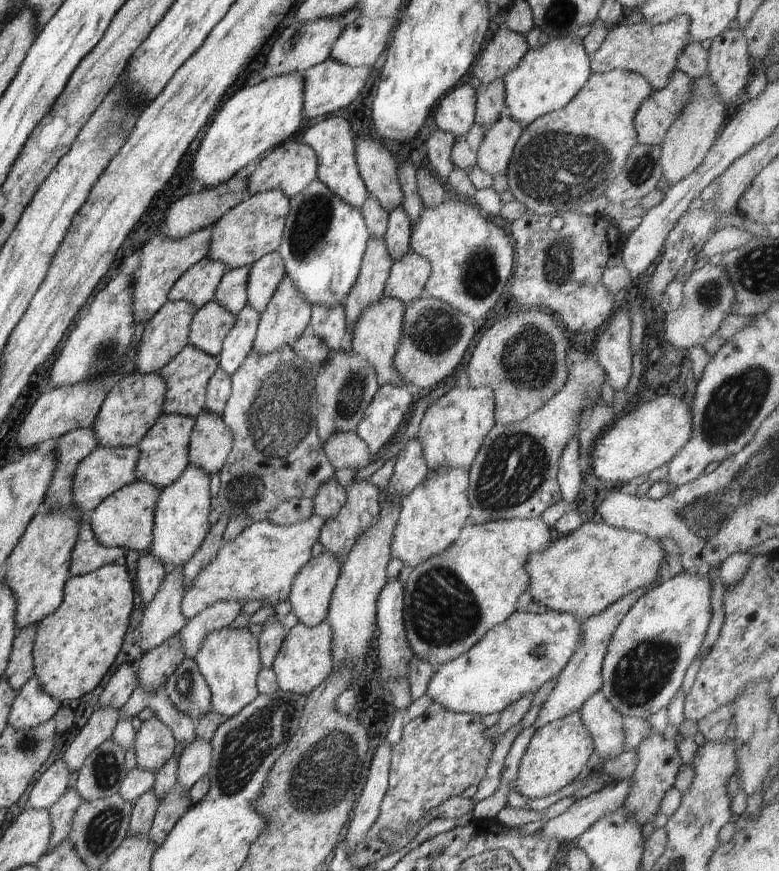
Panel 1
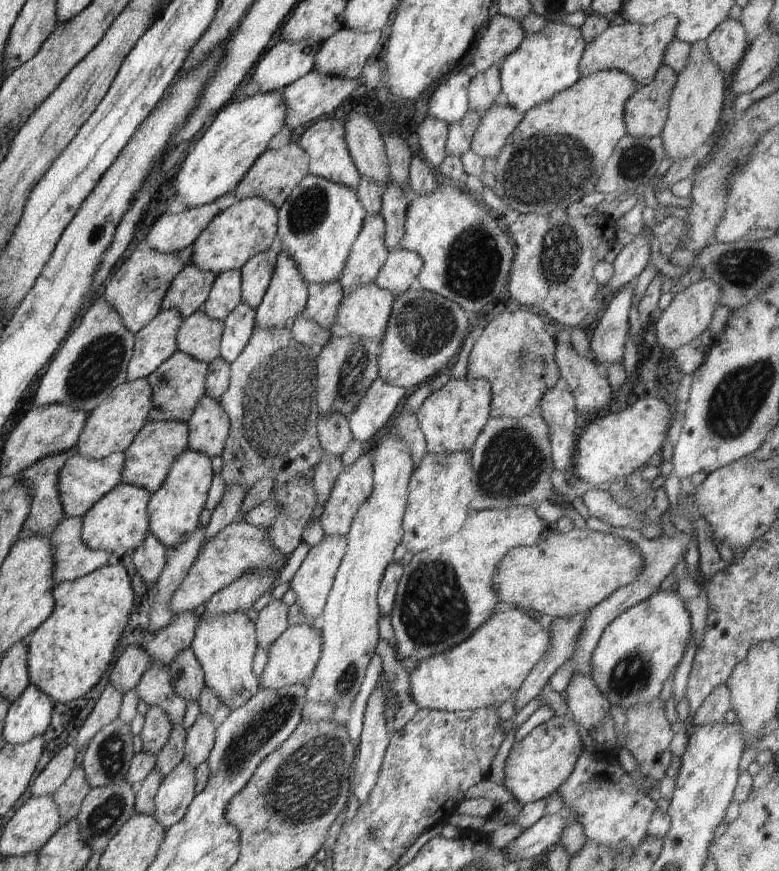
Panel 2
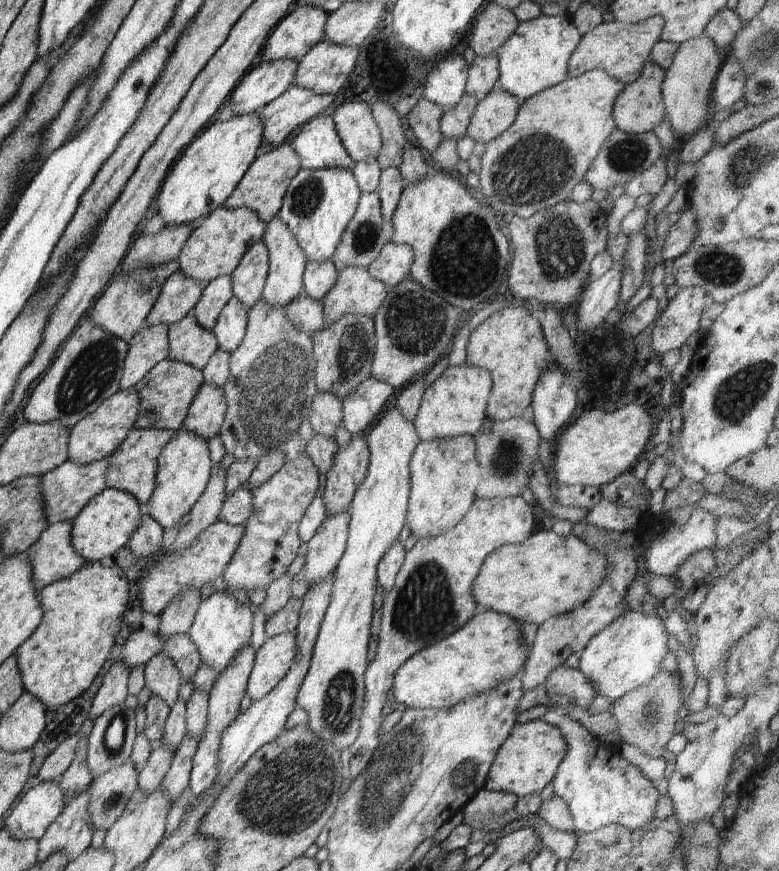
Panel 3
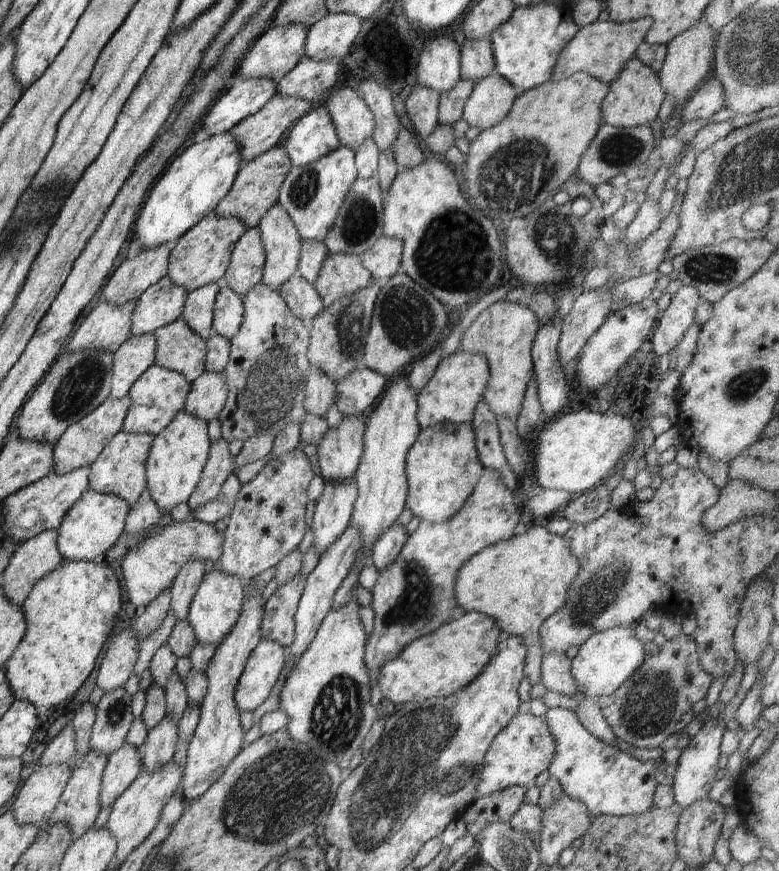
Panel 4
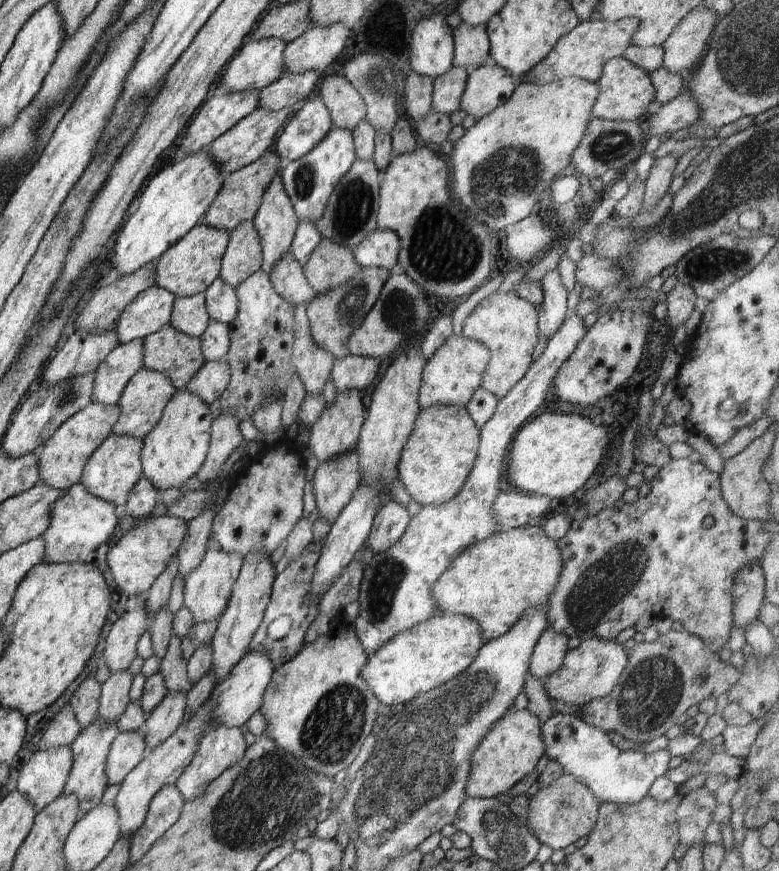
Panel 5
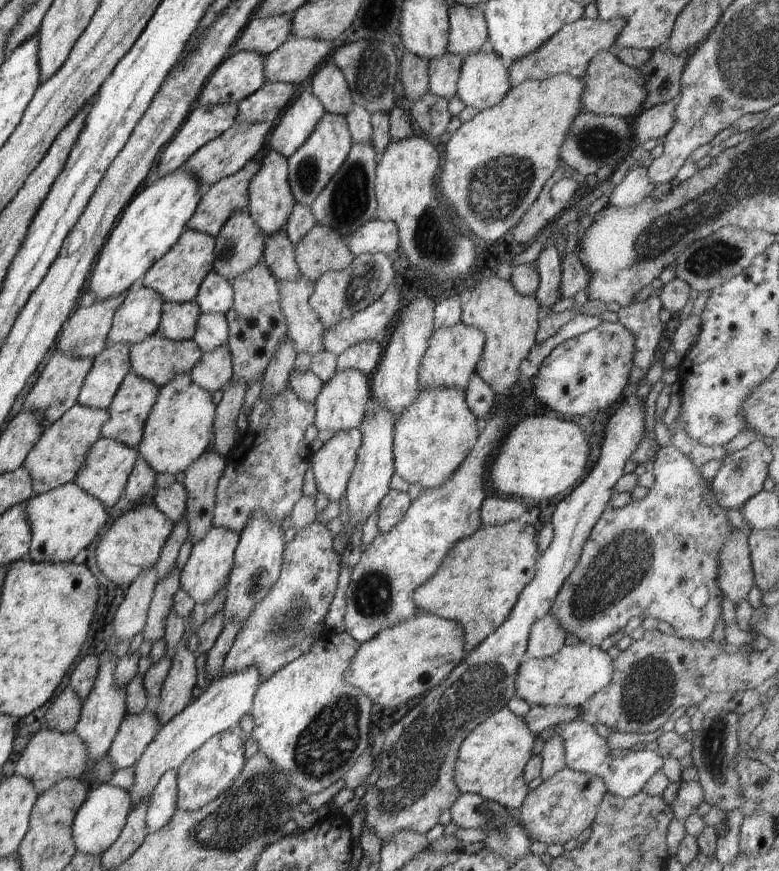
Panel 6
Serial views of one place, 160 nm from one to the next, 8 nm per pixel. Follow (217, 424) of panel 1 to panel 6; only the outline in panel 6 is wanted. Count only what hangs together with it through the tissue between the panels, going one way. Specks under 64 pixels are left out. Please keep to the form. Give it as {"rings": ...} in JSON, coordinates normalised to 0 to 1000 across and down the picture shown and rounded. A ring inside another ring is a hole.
{"rings":[[[288,394],[272,404],[259,405],[243,431],[254,443],[270,452],[277,448],[288,448],[299,433],[294,397]]]}

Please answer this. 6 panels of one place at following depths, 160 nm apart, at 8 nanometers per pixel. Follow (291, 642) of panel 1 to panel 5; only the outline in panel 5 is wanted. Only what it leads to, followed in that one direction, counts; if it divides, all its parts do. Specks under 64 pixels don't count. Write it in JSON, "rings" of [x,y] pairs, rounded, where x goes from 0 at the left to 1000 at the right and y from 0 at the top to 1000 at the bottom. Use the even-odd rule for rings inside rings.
{"rings":[[[316,750],[299,768],[284,782],[280,782],[271,800],[246,821],[241,829],[231,832],[202,858],[191,859],[184,871],[171,882],[155,898],[148,921],[157,960],[169,960],[182,948],[187,939],[191,921],[195,915],[213,901],[223,901],[252,866],[255,850],[280,832],[306,835],[336,811],[341,789],[347,785],[350,773],[348,759],[335,750]]]}

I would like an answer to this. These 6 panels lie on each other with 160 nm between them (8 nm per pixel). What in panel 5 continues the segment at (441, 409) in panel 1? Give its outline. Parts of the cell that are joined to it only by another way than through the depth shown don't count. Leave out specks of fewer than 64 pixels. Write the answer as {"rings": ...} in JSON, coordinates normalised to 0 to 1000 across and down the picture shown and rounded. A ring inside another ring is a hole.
{"rings":[[[578,385],[547,414],[540,429],[538,465],[542,470],[557,465],[596,465],[617,443],[619,433],[629,413],[628,402],[615,390],[596,385]]]}

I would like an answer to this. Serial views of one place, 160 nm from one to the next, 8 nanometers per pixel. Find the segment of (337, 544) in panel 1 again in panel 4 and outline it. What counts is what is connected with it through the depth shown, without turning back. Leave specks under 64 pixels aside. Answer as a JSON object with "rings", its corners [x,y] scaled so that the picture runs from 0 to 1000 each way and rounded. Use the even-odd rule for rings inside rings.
{"rings":[[[463,478],[439,480],[434,491],[422,491],[408,510],[408,528],[411,529],[412,546],[417,553],[447,553],[456,549],[462,526],[467,521],[467,496],[470,481]]]}

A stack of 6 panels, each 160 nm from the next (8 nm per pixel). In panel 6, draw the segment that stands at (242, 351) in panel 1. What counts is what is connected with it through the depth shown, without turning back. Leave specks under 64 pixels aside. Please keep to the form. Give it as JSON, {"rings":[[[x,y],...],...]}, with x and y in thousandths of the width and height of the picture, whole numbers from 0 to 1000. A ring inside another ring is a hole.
{"rings":[[[270,311],[258,324],[250,346],[259,359],[290,361],[299,350],[297,323],[277,311]]]}

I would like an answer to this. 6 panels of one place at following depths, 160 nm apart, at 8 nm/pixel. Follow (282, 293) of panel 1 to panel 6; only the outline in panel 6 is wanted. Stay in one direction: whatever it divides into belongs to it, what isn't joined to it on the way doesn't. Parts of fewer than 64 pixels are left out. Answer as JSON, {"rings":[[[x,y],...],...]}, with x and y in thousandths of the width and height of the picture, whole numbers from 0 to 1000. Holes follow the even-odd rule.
{"rings":[[[348,170],[335,184],[331,197],[326,200],[320,209],[317,241],[341,272],[363,264],[363,259],[371,251],[376,237],[380,233],[372,218],[370,201],[371,188],[368,181]]]}

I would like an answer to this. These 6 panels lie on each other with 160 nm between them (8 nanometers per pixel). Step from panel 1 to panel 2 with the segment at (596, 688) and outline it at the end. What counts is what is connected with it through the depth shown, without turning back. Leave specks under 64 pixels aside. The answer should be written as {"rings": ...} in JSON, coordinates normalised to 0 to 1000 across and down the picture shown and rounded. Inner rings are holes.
{"rings":[[[786,606],[783,613],[798,615],[798,619],[804,621],[814,621],[816,623],[816,629],[820,630],[820,635],[825,641],[825,651],[819,664],[795,675],[791,680],[787,680],[782,685],[772,689],[764,697],[760,697],[752,708],[751,715],[748,716],[746,729],[741,739],[741,745],[736,749],[736,760],[738,765],[737,774],[742,773],[746,775],[757,776],[757,754],[763,749],[763,745],[768,742],[768,736],[775,726],[775,722],[795,706],[798,705],[804,699],[828,690],[834,687],[846,675],[847,670],[852,668],[852,664],[858,659],[863,658],[870,644],[878,639],[881,633],[883,631],[883,625],[888,620],[888,614],[878,612],[878,610],[872,610],[864,615],[858,615],[854,612],[846,618],[840,617],[838,619],[831,619],[823,612],[823,610],[811,608],[810,606]]]}

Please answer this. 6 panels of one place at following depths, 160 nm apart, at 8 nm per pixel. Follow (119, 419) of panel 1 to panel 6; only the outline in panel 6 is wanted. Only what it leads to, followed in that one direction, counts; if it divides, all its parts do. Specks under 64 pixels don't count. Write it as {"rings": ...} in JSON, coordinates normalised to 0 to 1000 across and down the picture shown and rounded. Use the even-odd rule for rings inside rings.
{"rings":[[[98,463],[81,475],[78,481],[59,489],[49,507],[40,512],[39,519],[30,530],[30,536],[39,545],[46,568],[94,553],[100,538],[108,533],[116,513],[130,502],[131,488],[139,481],[139,472]]]}

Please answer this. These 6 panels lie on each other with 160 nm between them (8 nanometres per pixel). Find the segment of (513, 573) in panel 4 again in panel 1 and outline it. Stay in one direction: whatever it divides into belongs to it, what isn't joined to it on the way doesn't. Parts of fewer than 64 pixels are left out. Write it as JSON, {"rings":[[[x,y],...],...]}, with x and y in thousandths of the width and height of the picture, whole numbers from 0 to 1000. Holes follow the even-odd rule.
{"rings":[[[752,598],[734,613],[712,614],[710,622],[698,634],[679,636],[674,648],[679,672],[673,681],[706,701],[729,704],[747,713],[756,707],[770,705],[802,682],[822,674],[831,674],[841,667],[843,659],[847,658],[847,646],[854,639],[855,635],[843,619],[836,619],[822,611],[788,606],[775,599]]]}

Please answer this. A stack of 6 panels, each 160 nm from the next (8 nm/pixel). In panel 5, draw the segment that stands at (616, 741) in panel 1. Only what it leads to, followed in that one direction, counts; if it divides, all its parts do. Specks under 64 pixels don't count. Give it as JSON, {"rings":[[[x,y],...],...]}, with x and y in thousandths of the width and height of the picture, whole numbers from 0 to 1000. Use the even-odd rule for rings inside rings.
{"rings":[[[698,722],[684,744],[679,774],[693,780],[714,772],[730,747],[728,735],[725,728]]]}

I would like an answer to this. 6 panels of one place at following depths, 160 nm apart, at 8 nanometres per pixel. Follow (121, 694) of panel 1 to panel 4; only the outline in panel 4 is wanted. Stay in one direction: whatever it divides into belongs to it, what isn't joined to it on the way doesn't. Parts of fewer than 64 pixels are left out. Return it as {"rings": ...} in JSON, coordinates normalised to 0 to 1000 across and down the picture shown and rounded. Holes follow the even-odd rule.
{"rings":[[[217,676],[208,679],[195,691],[186,696],[185,704],[176,710],[175,715],[169,719],[178,737],[195,728],[211,714],[218,698],[220,682]]]}

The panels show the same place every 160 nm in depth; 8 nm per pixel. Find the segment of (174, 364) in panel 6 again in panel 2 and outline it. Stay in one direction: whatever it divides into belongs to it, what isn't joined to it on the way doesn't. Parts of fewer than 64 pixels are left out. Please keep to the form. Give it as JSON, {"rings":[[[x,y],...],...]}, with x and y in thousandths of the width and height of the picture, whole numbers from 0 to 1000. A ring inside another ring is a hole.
{"rings":[[[259,355],[236,364],[226,385],[228,403],[264,418],[284,409],[288,371],[271,366]]]}

